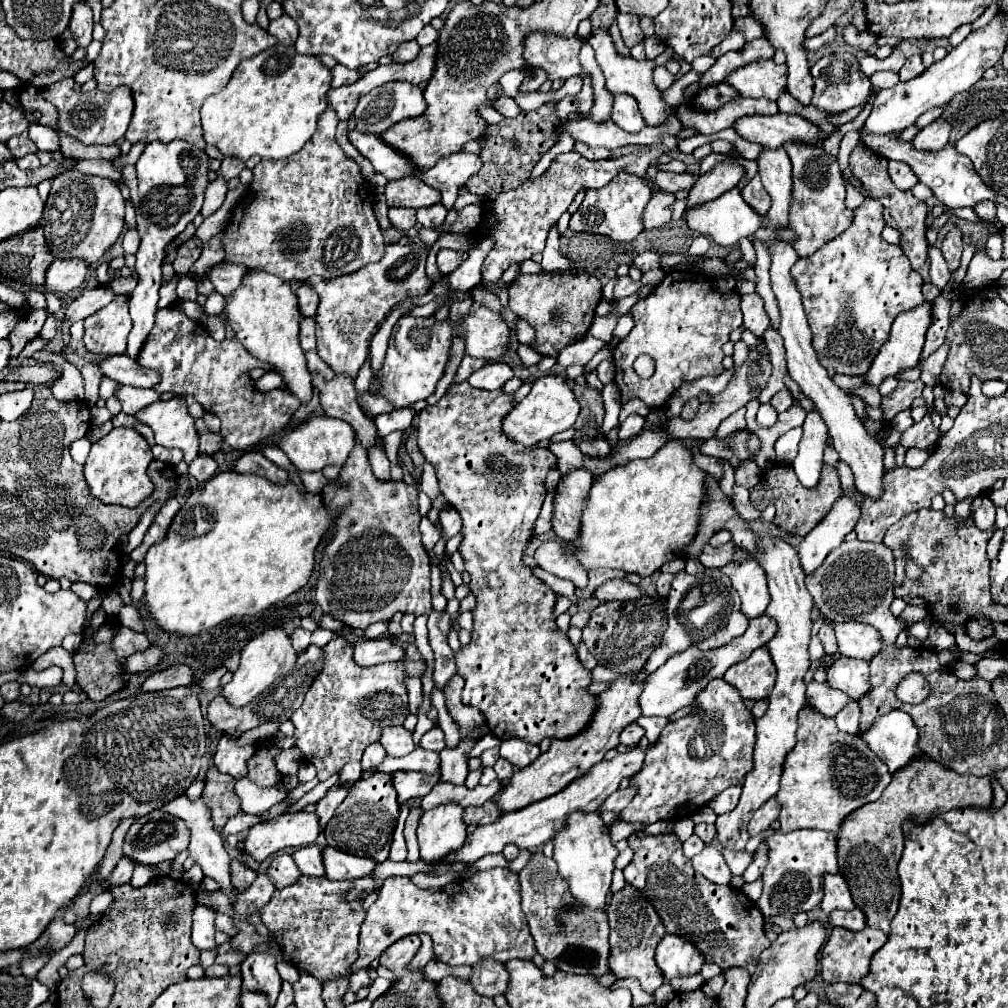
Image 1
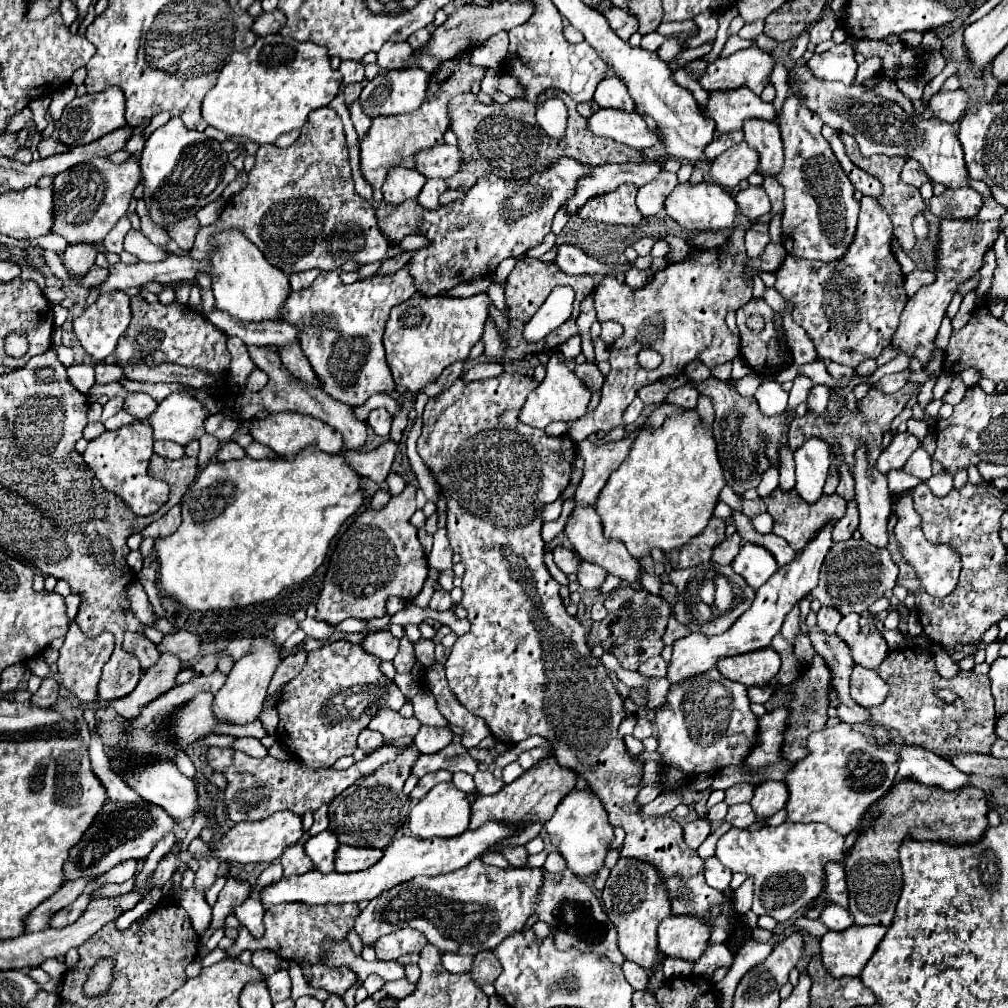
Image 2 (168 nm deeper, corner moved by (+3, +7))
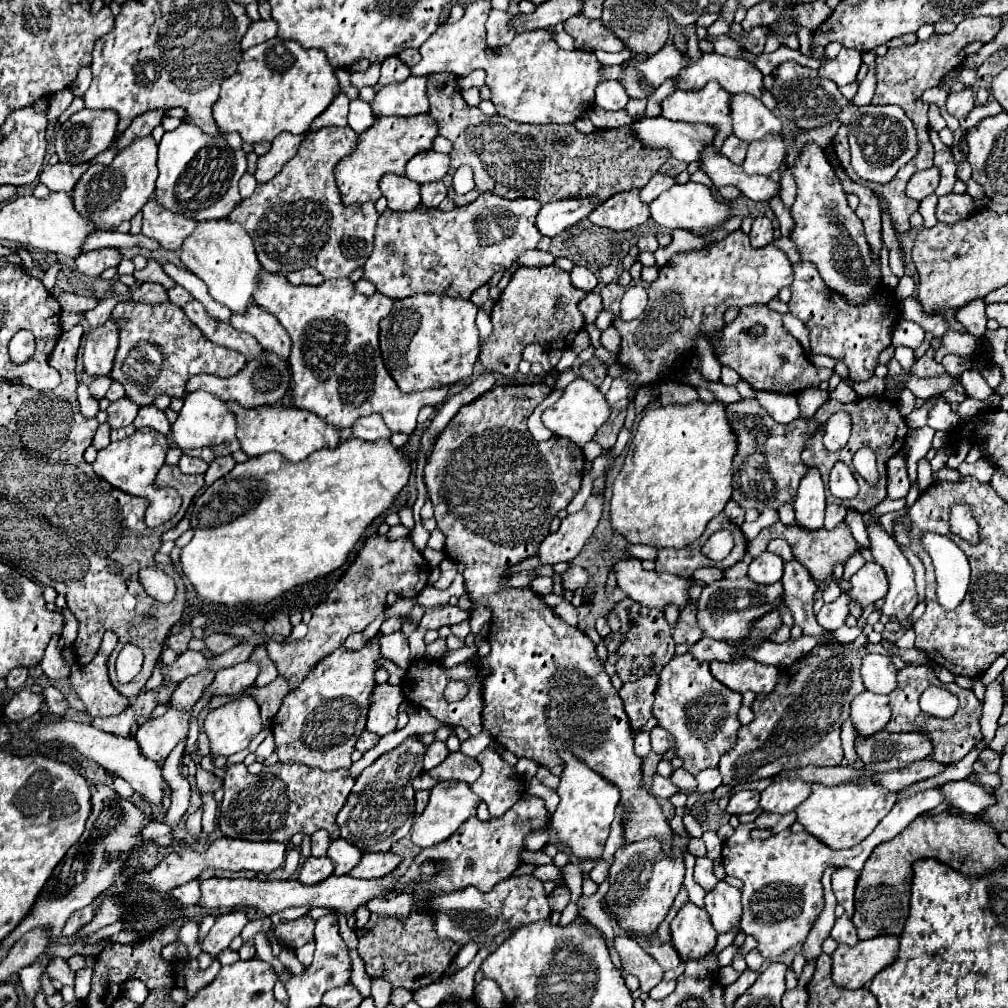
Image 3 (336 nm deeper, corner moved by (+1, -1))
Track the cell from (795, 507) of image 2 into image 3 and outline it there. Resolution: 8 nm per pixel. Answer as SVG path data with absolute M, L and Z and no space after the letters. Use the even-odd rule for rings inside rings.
M776 522L774 526L762 530L762 532L750 542L748 552L756 558L758 554L762 554L762 552L766 550L768 540L774 540L774 538L784 538L790 546L794 546L792 550L794 550L794 554L796 554L796 560L802 562L802 564L808 568L808 572L812 574L812 578L814 578L816 582L824 582L826 578L830 578L830 576L834 574L834 566L836 566L836 564L846 564L846 560L848 560L852 554L858 552L858 544L854 542L854 538L852 538L850 528L848 528L846 522L838 524L834 530L824 530L824 528L822 528L822 530L818 530L818 532L804 530L804 528L796 526L796 524L788 528L788 526L784 526L782 522Z

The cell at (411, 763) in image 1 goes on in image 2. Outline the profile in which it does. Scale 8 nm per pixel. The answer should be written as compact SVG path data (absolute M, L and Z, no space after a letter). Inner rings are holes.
M380 746L372 754L368 754L364 760L354 762L346 770L334 770L334 768L322 768L318 772L298 766L296 760L276 760L272 756L266 756L262 760L256 760L240 750L234 748L208 748L206 760L212 766L212 770L220 770L228 778L228 788L224 790L224 802L228 810L228 818L232 822L254 822L268 818L276 810L292 810L296 814L304 814L306 810L316 810L324 802L332 802L334 796L344 792L350 784L354 784L358 778L374 772L384 762L394 760L398 754L402 754L410 746Z

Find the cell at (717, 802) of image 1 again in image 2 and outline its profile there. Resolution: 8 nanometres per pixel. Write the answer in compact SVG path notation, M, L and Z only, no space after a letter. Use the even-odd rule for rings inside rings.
M734 784L734 786L730 786L730 788L726 790L724 802L726 802L728 806L740 804L740 802L750 802L752 794L754 794L754 786L752 786L752 784Z

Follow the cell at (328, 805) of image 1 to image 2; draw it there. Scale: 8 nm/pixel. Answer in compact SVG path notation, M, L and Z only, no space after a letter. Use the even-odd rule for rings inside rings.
M322 804L322 808L314 812L314 824L310 828L310 834L318 834L326 828L328 828L328 804Z

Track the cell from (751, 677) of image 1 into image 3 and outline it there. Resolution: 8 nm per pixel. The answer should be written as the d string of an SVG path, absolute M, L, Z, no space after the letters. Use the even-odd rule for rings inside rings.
M740 658L738 662L710 662L712 676L734 692L752 690L754 694L768 694L776 686L778 668L760 664L752 658Z

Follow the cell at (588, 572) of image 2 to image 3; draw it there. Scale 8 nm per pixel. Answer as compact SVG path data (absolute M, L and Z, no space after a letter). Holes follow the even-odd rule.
M570 566L564 574L562 574L562 586L564 590L574 592L576 588L582 588L588 582L588 572L580 566Z

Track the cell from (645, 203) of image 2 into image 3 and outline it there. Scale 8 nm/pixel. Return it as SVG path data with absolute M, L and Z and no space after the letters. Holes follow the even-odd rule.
M656 172L656 174L650 178L650 182L640 190L640 198L642 198L646 204L650 204L650 202L652 202L654 198L658 198L664 190L668 190L674 182L676 182L674 178Z

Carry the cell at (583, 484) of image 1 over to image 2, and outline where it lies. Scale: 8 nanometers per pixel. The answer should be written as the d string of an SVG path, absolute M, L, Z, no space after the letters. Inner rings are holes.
M586 504L574 506L572 514L570 514L568 520L566 520L564 534L566 534L566 538L572 542L574 550L578 552L578 556L580 556L582 560L592 562L592 564L598 564L598 566L606 568L612 576L618 576L618 578L622 578L622 580L638 582L638 574L642 572L640 564L634 562L634 558L628 554L626 546L622 546L622 542L606 542L606 538L602 538L602 522L600 522L600 518L598 518L598 514L594 512L592 506L586 506Z

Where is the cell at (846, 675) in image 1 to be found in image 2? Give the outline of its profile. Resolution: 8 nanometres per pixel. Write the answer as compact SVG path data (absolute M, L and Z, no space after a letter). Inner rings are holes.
M860 664L852 666L850 674L850 696L864 708L878 706L888 694L886 682L874 672Z

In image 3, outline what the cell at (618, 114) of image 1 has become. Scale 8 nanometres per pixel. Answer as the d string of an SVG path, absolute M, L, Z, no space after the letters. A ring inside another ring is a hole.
M606 80L596 86L596 104L604 110L622 110L628 102L628 94L624 94L624 88L620 82Z

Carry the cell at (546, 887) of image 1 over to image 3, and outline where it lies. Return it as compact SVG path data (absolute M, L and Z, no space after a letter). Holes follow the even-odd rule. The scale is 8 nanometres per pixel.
M616 938L614 948L620 954L624 970L640 980L642 992L650 992L664 978L662 966L652 956L648 956L640 946L636 946L634 940Z

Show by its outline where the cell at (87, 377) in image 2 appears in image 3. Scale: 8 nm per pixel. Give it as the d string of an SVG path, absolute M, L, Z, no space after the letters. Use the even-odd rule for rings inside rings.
M106 376L106 378L96 378L96 380L90 384L90 392L92 392L92 396L94 396L96 400L104 398L106 392L108 392L108 388L110 388L110 384L112 384L112 380L110 380L108 376Z

